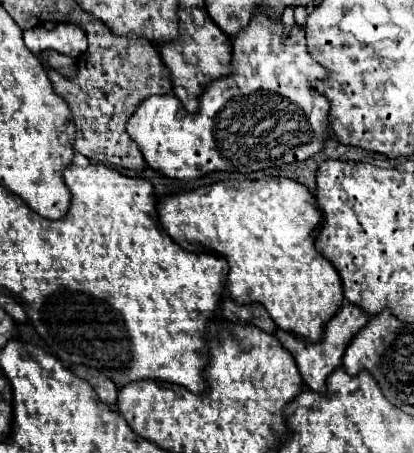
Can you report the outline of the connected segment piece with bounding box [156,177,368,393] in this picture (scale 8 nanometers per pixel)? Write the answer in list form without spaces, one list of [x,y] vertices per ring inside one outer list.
[[[232,179],[170,195],[156,209],[166,233],[182,249],[208,251],[228,261],[228,295],[238,305],[264,305],[278,325],[276,337],[296,359],[304,383],[316,393],[324,391],[326,377],[342,365],[348,343],[368,323],[368,315],[344,303],[338,271],[314,247],[314,231],[322,221],[316,197],[294,179]]]

